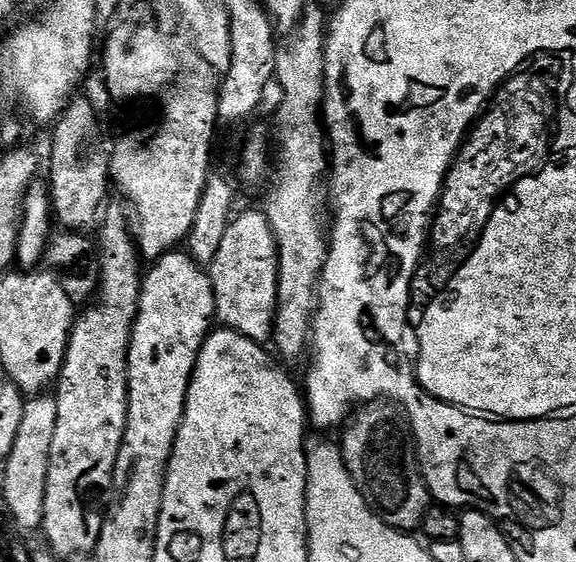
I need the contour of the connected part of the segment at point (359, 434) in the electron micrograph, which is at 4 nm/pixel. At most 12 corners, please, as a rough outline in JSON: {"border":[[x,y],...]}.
{"border":[[367,401],[340,440],[366,505],[417,530],[432,498],[407,414]]}

